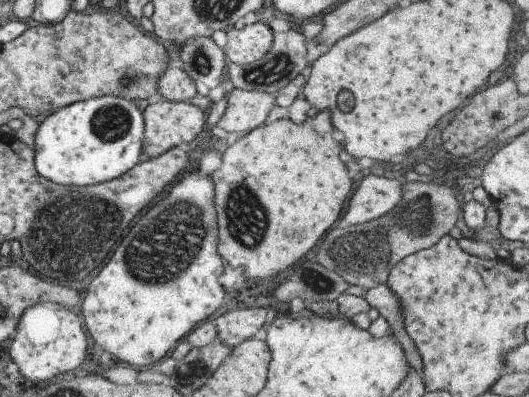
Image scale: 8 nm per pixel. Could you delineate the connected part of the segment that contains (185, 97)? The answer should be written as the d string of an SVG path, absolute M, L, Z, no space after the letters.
M167 65L162 74L159 74L156 93L168 102L189 102L195 97L196 87L183 68Z

